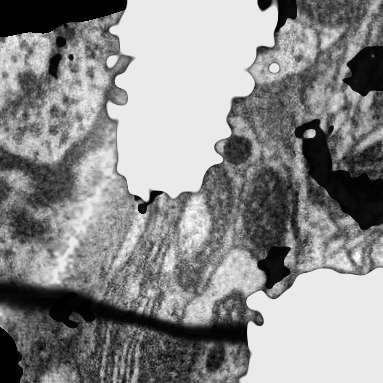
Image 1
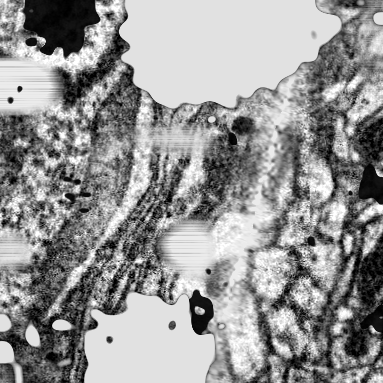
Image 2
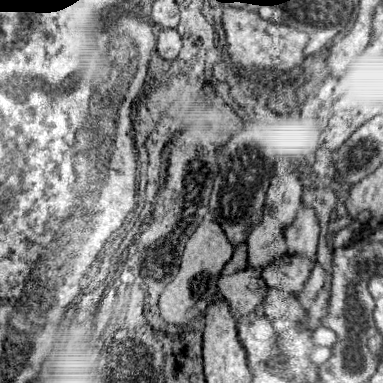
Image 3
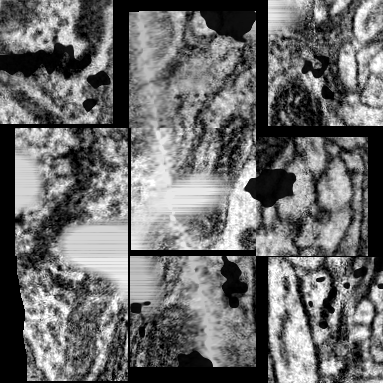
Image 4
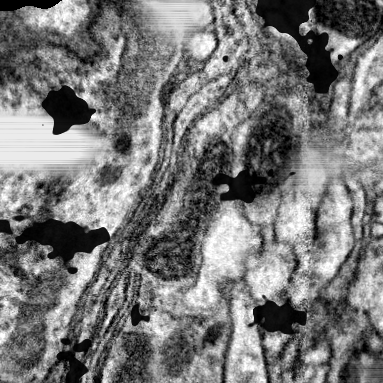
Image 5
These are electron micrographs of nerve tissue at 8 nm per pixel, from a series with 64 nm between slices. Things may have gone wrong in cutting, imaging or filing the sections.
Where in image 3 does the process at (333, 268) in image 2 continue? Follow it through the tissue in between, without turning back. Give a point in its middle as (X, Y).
(289, 274)

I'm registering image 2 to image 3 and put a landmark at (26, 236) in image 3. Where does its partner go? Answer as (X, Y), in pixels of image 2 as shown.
(50, 207)

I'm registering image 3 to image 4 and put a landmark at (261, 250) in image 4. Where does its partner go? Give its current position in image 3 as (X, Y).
(229, 280)

